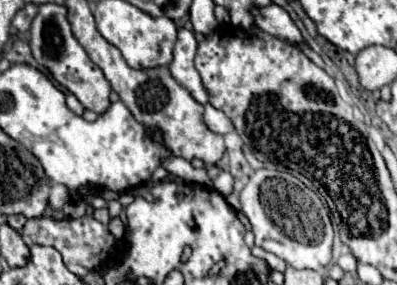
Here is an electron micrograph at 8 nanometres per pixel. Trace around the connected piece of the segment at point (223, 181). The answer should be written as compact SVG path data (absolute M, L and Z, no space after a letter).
M222 171L216 179L214 179L214 189L220 191L224 197L228 197L232 193L232 175L228 171Z

